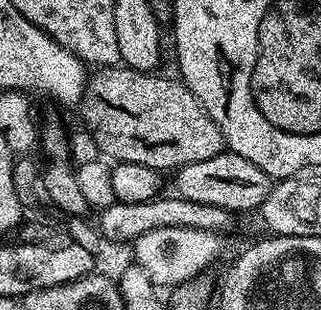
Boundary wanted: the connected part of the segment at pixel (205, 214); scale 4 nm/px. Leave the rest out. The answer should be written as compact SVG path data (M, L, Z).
M160 196L149 202L114 202L109 208L98 211L97 227L109 240L134 244L145 232L153 228L197 228L214 234L224 235L225 230L234 224L236 215L225 208L216 208L214 204L197 204L178 196Z

